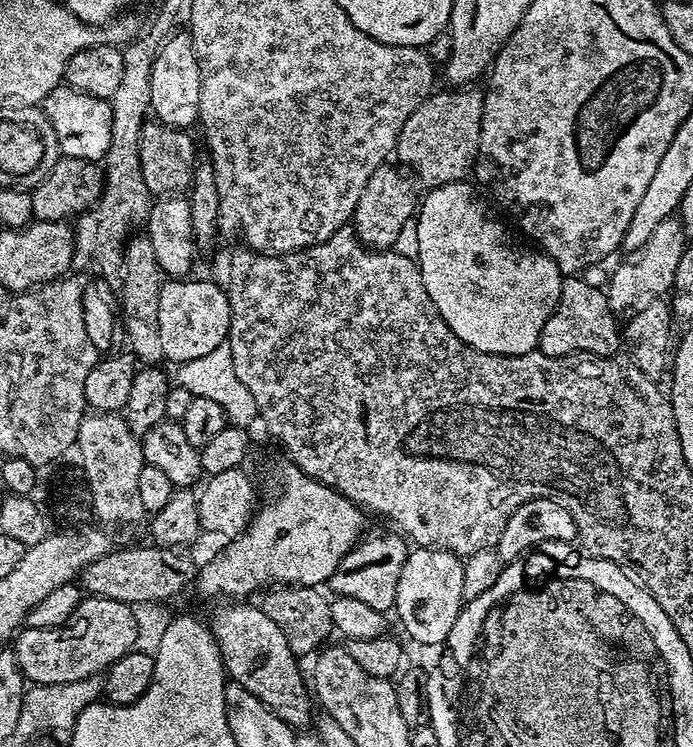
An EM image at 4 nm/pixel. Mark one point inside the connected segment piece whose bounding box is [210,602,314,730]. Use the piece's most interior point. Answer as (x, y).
(256, 655)

